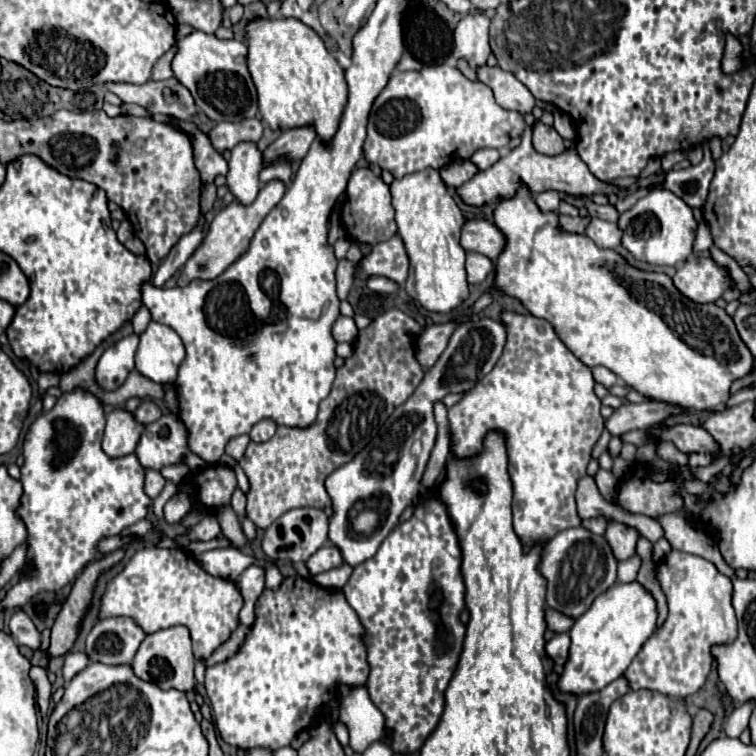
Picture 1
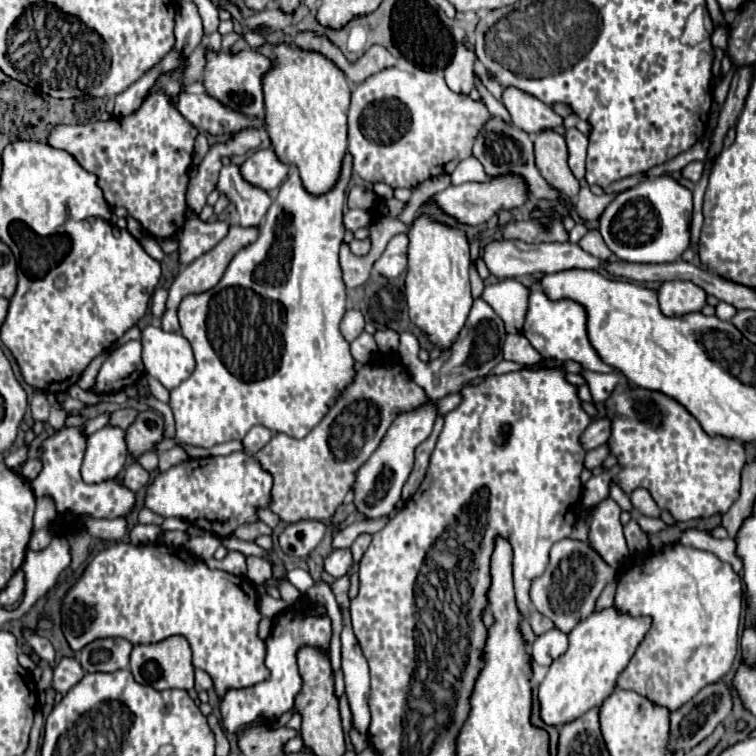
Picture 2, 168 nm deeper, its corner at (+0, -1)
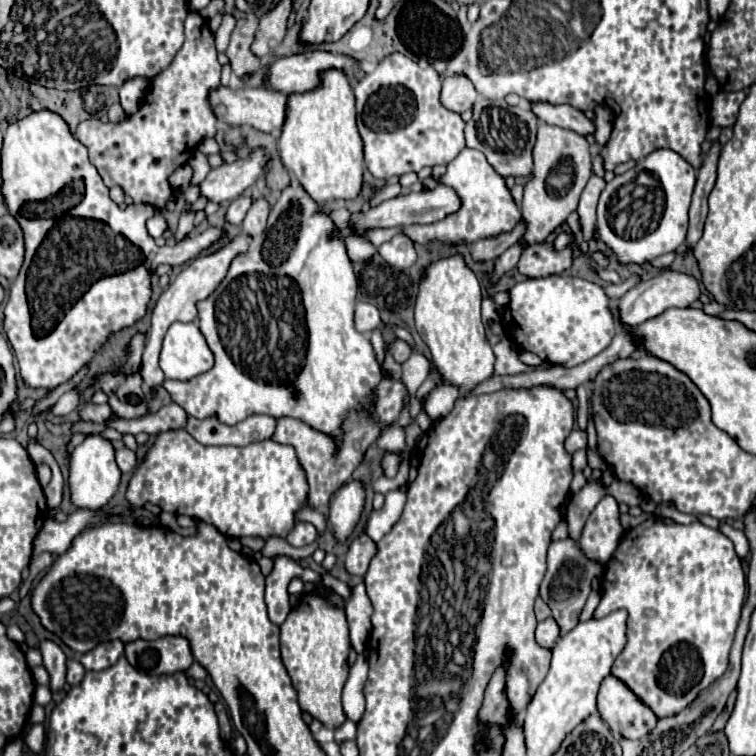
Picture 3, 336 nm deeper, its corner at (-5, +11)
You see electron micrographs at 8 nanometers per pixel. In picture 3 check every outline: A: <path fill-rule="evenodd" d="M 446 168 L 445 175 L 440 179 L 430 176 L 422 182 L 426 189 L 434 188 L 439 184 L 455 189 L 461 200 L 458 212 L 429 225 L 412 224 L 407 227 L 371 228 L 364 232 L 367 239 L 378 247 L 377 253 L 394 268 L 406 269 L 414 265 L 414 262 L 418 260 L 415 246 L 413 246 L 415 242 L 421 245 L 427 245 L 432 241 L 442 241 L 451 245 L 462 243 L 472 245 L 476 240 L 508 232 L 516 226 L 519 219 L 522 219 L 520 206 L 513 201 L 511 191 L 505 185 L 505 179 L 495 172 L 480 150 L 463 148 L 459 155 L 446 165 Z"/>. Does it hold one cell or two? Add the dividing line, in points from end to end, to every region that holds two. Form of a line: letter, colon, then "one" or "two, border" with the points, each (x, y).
A: two, border (414, 242), (406, 234), (399, 232), (377, 246)

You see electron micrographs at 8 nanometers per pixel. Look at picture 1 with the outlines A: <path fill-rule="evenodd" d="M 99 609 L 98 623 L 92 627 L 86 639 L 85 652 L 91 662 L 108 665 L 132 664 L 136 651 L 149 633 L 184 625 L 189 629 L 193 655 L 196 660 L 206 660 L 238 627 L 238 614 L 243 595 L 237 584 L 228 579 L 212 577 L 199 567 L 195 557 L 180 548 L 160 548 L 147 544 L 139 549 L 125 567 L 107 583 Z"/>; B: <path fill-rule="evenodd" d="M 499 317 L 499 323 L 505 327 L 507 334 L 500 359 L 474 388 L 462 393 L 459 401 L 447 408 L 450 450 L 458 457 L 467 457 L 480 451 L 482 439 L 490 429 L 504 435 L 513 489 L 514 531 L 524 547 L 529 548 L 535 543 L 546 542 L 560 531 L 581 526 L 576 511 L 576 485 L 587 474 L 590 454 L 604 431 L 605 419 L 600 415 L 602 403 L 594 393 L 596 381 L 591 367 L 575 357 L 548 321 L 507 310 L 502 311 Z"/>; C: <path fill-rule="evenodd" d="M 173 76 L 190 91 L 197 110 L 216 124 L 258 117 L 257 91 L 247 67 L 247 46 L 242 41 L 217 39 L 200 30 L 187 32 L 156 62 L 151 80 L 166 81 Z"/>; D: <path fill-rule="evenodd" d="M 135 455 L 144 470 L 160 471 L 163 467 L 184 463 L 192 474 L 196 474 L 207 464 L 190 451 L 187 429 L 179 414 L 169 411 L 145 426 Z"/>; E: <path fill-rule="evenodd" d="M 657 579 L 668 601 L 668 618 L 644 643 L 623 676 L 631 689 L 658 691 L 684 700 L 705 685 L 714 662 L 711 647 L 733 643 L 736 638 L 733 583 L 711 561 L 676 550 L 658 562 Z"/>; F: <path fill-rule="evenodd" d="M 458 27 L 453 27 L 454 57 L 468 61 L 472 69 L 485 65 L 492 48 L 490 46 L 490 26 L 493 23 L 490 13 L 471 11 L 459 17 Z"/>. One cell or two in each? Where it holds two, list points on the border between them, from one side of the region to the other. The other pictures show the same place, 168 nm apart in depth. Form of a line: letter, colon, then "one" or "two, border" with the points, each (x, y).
A: two, border (100, 619), (107, 616), (129, 616), (146, 634)
B: one
C: two, border (175, 46), (173, 57), (170, 60), (170, 69), (173, 75)
D: one
E: one
F: one

